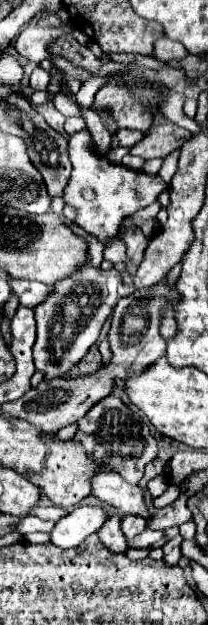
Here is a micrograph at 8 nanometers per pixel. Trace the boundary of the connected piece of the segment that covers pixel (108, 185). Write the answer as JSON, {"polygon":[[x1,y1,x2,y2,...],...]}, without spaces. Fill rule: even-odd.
{"polygon":[[88,129,68,137,68,159,72,163,72,175,68,179,68,187,64,189,64,201,76,209,74,223,94,235,102,245,118,233,119,225,125,218,154,203,158,195,168,189,158,175,134,171,96,155,92,151,92,137]]}

